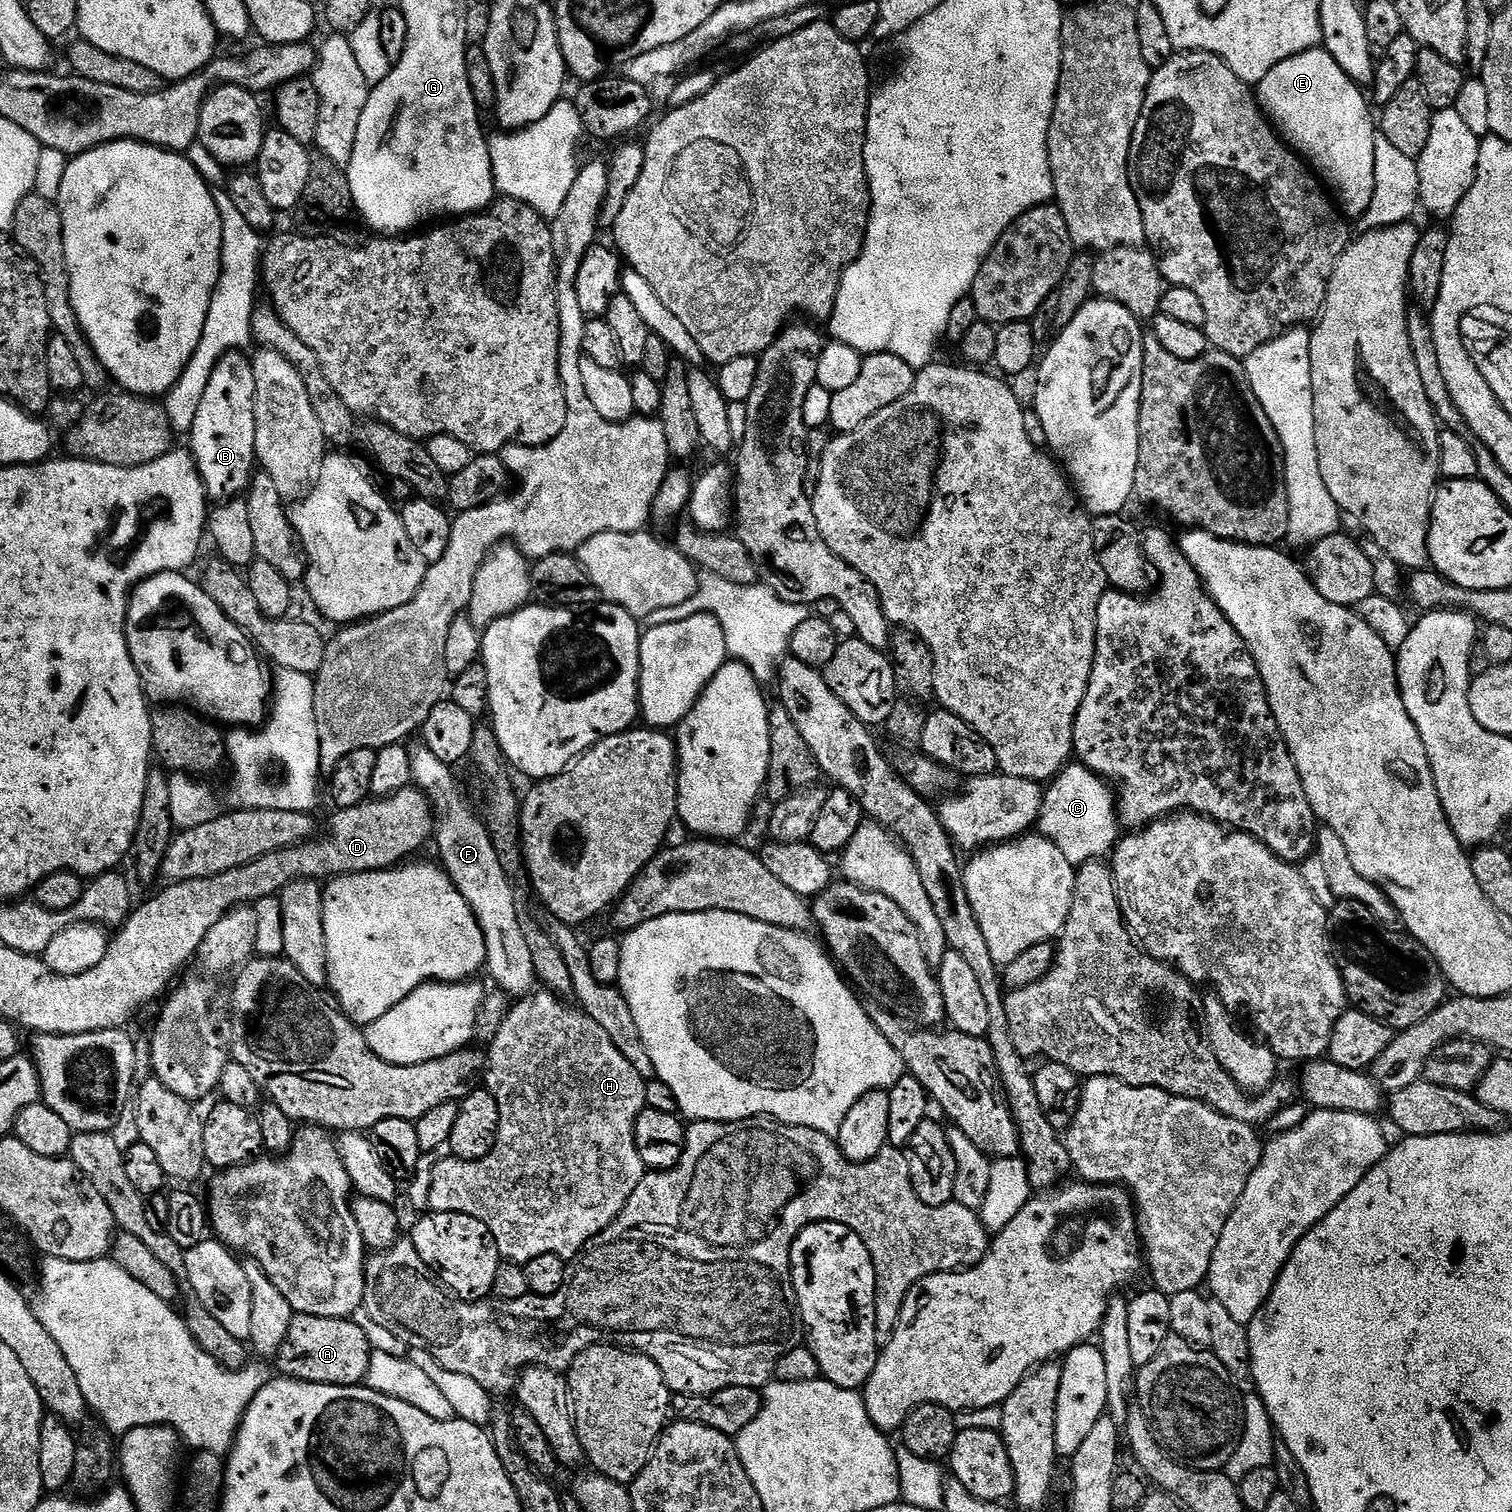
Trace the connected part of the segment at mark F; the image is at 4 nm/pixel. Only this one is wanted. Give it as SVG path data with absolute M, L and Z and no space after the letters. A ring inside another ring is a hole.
M416 742L408 748L412 759L412 784L419 788L428 798L428 803L434 809L434 844L440 851L439 863L454 882L454 886L466 898L470 910L475 914L476 921L482 932L486 944L486 972L492 975L492 980L499 991L510 998L524 998L537 987L538 981L534 974L534 961L530 958L530 950L526 947L526 938L522 935L522 928L518 926L518 901L512 890L509 876L502 870L498 862L498 854L494 850L494 842L490 842L490 834L486 830L483 819L468 806L460 797L460 788L456 785L453 769L442 758L437 758L422 742Z

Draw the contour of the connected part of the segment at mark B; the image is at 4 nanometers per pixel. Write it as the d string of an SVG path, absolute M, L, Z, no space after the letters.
M243 351L228 352L214 366L206 394L198 405L198 414L190 433L190 451L212 502L235 500L247 493L254 475L256 427L254 426L254 370Z

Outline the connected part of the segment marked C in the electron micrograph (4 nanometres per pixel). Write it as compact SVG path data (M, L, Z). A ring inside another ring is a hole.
M1072 762L1065 765L1045 789L1036 823L1039 833L1055 842L1075 868L1107 857L1119 841L1115 795L1109 788L1096 773L1079 762Z

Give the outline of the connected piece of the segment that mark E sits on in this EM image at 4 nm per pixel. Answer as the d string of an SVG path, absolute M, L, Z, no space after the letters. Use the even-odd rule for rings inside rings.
M1318 47L1294 58L1286 58L1286 62L1278 62L1278 66L1274 66L1274 70L1270 70L1270 74L1266 74L1266 78L1255 85L1254 91L1256 100L1272 127L1293 152L1315 169L1327 191L1334 197L1339 211L1348 218L1359 218L1366 214L1375 188L1374 140L1378 128L1374 123L1374 112L1372 116L1368 109L1369 97L1360 93L1363 92L1361 85L1355 84L1323 47Z

